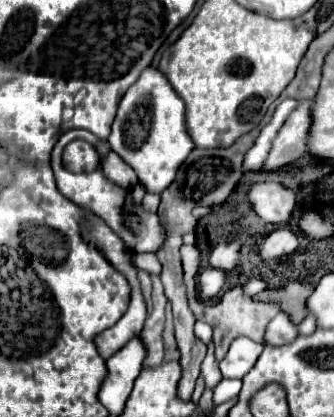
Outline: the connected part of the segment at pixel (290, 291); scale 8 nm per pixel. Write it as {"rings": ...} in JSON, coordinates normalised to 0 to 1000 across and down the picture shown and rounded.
{"rings":[[[862,674],[856,683],[832,688],[832,693],[796,693],[772,707],[760,707],[766,722],[814,722],[844,731],[844,741],[868,755],[868,765],[880,775],[898,775],[916,755],[922,755],[922,736],[916,736],[916,717],[934,707],[940,683],[928,679],[904,679],[904,674]]]}

